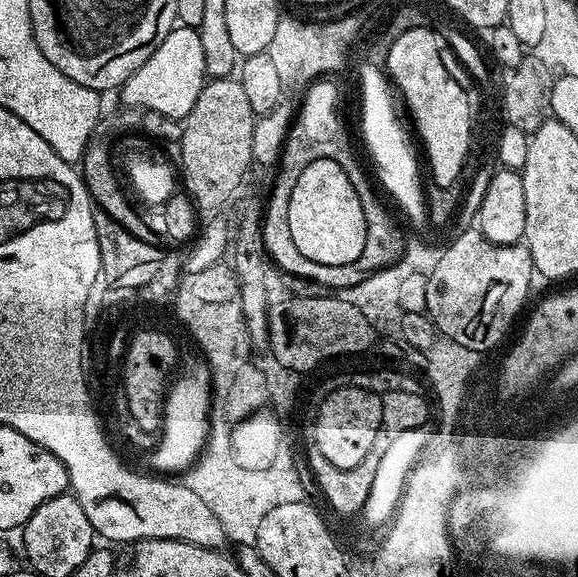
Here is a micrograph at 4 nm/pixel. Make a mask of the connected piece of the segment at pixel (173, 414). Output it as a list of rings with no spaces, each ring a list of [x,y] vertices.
[[[199,360],[190,367],[181,377],[173,381],[166,395],[163,405],[162,427],[156,447],[149,453],[153,471],[162,474],[179,473],[191,467],[201,455],[212,422],[210,420],[210,400],[212,401],[213,384],[208,363]]]

